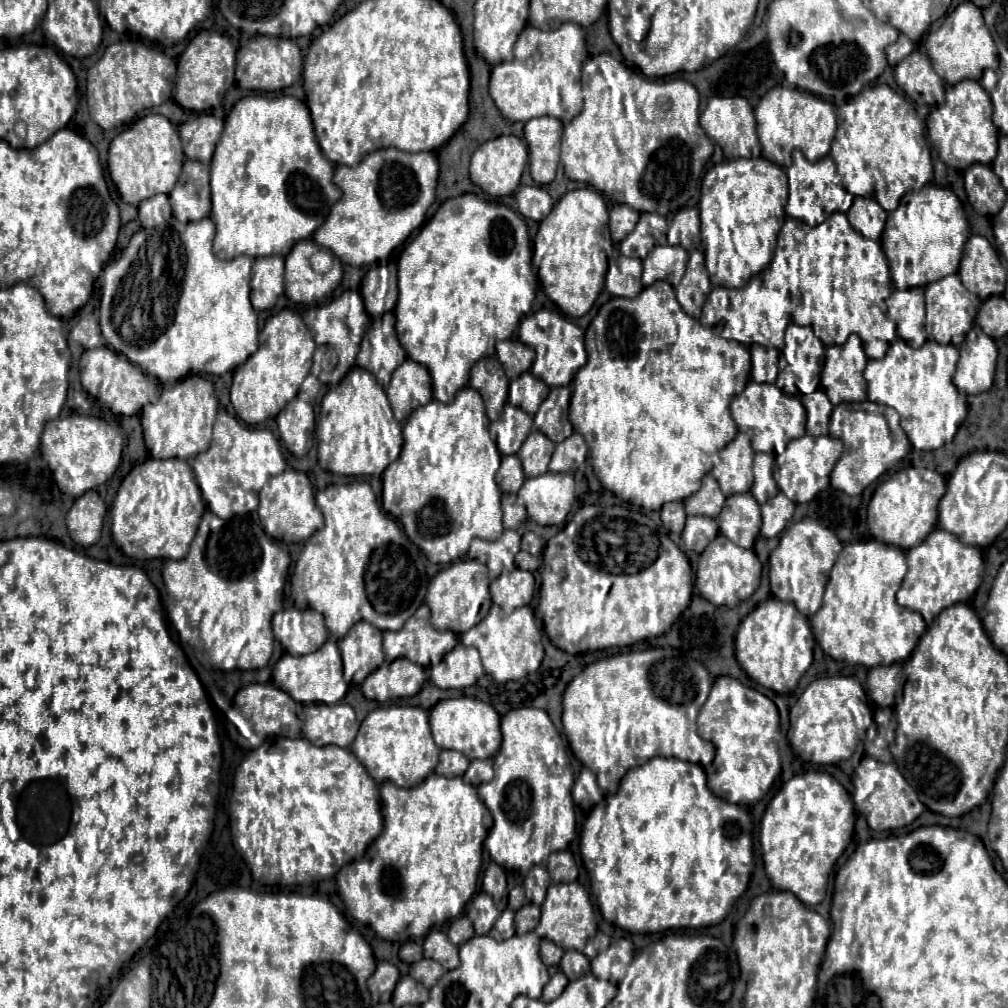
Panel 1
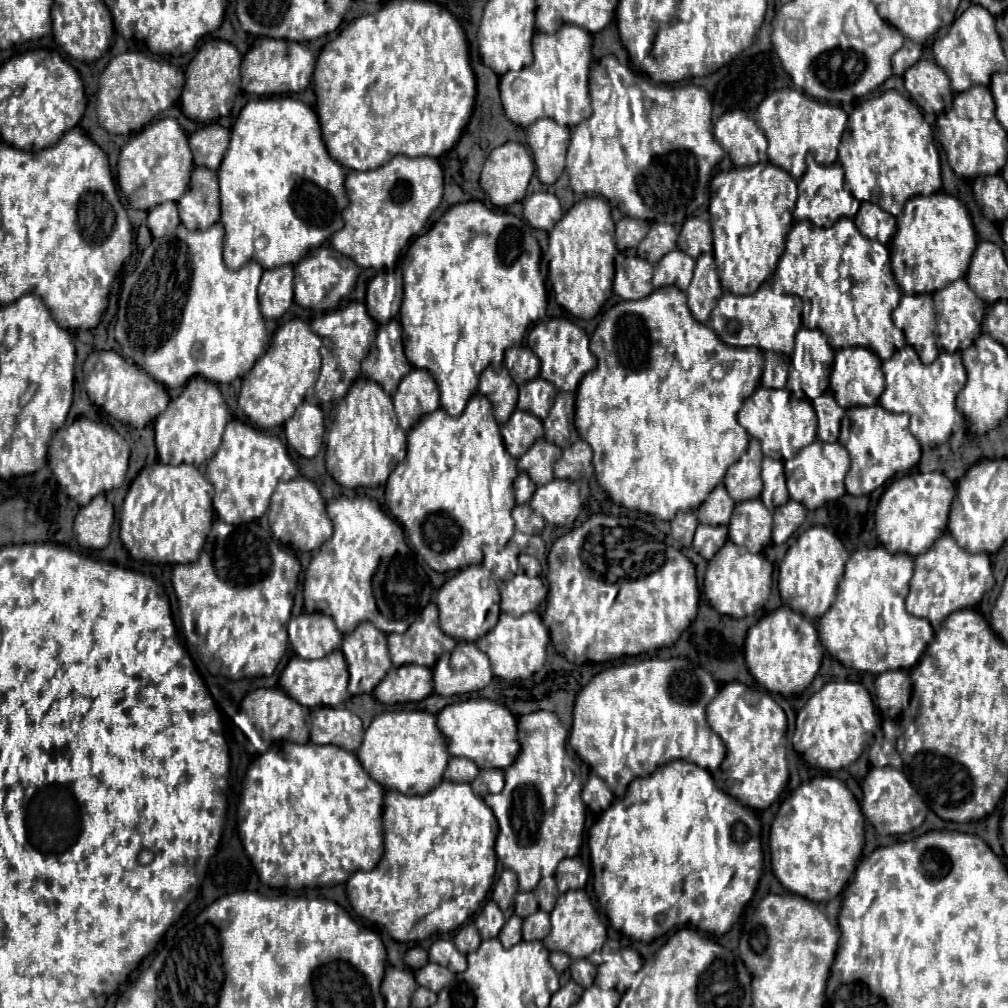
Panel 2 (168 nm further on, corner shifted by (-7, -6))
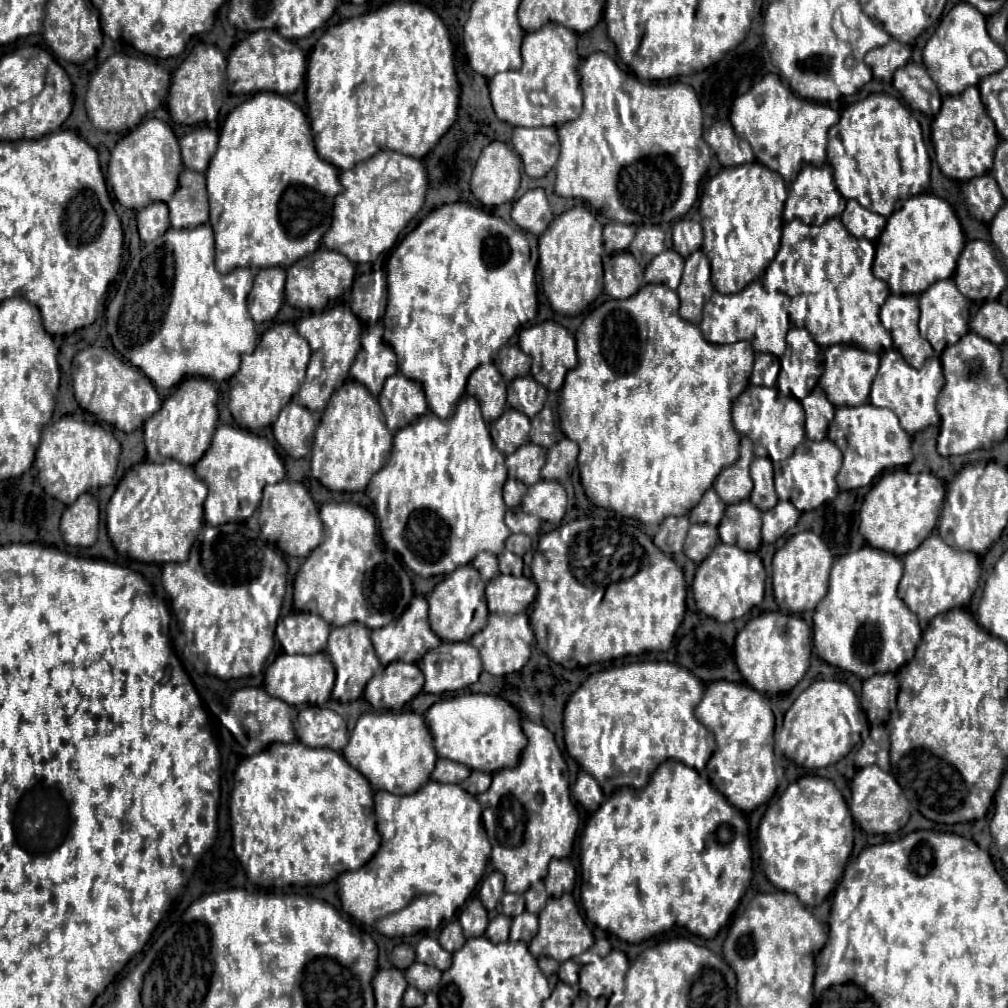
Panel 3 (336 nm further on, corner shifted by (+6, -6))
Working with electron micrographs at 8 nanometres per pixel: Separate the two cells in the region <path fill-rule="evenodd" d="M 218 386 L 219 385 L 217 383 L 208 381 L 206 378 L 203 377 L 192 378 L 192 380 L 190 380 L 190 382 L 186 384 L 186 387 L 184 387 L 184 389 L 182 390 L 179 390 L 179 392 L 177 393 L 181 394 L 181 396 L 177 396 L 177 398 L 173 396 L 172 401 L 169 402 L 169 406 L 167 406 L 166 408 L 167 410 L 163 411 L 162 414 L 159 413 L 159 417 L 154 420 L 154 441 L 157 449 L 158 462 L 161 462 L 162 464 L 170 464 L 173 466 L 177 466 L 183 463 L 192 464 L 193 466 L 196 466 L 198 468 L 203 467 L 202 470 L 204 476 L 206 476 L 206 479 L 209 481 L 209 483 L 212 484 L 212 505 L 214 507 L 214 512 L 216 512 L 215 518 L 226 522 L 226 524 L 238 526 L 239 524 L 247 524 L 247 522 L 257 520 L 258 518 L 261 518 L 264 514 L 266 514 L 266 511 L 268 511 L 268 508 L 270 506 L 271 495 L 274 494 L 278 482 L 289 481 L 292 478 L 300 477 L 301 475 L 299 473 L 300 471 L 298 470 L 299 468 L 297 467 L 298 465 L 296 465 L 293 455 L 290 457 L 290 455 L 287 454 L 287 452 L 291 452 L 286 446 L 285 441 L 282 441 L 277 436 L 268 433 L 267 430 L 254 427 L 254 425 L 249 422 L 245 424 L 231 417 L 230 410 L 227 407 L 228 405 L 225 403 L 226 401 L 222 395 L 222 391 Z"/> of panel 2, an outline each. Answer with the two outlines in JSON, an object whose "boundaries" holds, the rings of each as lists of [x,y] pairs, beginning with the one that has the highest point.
{"boundaries":[[[[203,377],[192,378],[186,387],[177,393],[181,396],[173,396],[167,410],[159,413],[159,417],[153,422],[158,462],[173,466],[181,463],[192,464],[201,468],[214,456],[221,446],[226,424],[232,418],[218,386]]],[[[231,418],[224,429],[221,446],[202,468],[212,484],[215,518],[238,526],[263,517],[278,482],[301,476],[293,455],[290,457],[287,452],[291,453],[285,441],[277,436],[249,422],[245,424]]]]}

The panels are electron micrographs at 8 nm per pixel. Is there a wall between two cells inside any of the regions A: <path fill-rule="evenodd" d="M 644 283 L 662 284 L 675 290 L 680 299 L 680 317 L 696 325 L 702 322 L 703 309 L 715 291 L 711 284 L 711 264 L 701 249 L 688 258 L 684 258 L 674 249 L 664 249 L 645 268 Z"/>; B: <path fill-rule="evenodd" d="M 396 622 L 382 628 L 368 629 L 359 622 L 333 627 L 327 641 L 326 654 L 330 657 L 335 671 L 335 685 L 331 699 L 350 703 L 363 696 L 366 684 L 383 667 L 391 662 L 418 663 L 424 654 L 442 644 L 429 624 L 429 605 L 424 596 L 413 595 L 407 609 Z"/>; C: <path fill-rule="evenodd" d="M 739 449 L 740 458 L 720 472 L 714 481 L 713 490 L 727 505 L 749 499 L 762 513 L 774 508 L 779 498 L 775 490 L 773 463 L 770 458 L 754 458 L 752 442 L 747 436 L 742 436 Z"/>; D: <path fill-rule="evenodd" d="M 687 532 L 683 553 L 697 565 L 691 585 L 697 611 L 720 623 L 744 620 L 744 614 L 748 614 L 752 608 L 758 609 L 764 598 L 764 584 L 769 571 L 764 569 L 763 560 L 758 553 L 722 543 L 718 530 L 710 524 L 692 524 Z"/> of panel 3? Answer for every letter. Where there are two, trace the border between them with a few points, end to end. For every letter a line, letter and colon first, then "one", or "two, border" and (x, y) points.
A: two, border (685, 258), (682, 274), (676, 290)
B: two, border (371, 629), (369, 640), (382, 667)
C: two, border (754, 458), (749, 465), (749, 475), (752, 482), (749, 498)
D: two, border (720, 541), (709, 554), (697, 565)

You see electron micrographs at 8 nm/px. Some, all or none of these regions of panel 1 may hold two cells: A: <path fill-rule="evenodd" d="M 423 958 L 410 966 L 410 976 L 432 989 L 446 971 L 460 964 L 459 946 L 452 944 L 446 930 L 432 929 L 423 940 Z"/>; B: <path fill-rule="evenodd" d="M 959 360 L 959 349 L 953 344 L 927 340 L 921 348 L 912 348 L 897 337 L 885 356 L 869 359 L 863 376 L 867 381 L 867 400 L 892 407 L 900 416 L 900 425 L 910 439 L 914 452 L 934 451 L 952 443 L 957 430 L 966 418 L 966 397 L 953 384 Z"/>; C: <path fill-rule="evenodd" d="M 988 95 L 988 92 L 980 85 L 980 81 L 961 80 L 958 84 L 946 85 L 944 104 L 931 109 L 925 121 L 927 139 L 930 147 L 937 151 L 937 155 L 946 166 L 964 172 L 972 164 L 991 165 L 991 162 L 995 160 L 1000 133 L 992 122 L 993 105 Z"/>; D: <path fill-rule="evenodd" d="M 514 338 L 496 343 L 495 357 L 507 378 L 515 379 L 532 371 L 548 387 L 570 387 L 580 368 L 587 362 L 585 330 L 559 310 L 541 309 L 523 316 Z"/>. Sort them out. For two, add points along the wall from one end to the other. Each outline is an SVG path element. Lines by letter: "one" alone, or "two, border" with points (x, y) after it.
A: two, border (423, 958), (435, 959), (447, 970)
B: one
C: one
D: two, border (517, 337), (534, 352), (530, 366), (531, 370)

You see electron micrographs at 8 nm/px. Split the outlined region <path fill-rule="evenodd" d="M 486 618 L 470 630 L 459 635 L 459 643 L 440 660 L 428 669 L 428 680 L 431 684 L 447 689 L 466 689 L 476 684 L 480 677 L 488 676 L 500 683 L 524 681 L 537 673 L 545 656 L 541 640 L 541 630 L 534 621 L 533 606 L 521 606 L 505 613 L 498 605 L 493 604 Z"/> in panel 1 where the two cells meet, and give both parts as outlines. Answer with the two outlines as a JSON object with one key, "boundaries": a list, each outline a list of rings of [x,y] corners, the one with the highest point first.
{"boundaries":[[[[493,604],[486,618],[470,630],[459,635],[459,643],[474,647],[480,653],[482,667],[486,676],[500,683],[524,681],[533,673],[537,673],[545,656],[541,640],[541,630],[534,621],[533,606],[521,606],[505,613],[498,605]]],[[[461,643],[428,669],[428,680],[443,690],[466,689],[484,676],[480,653],[476,648]]]]}

